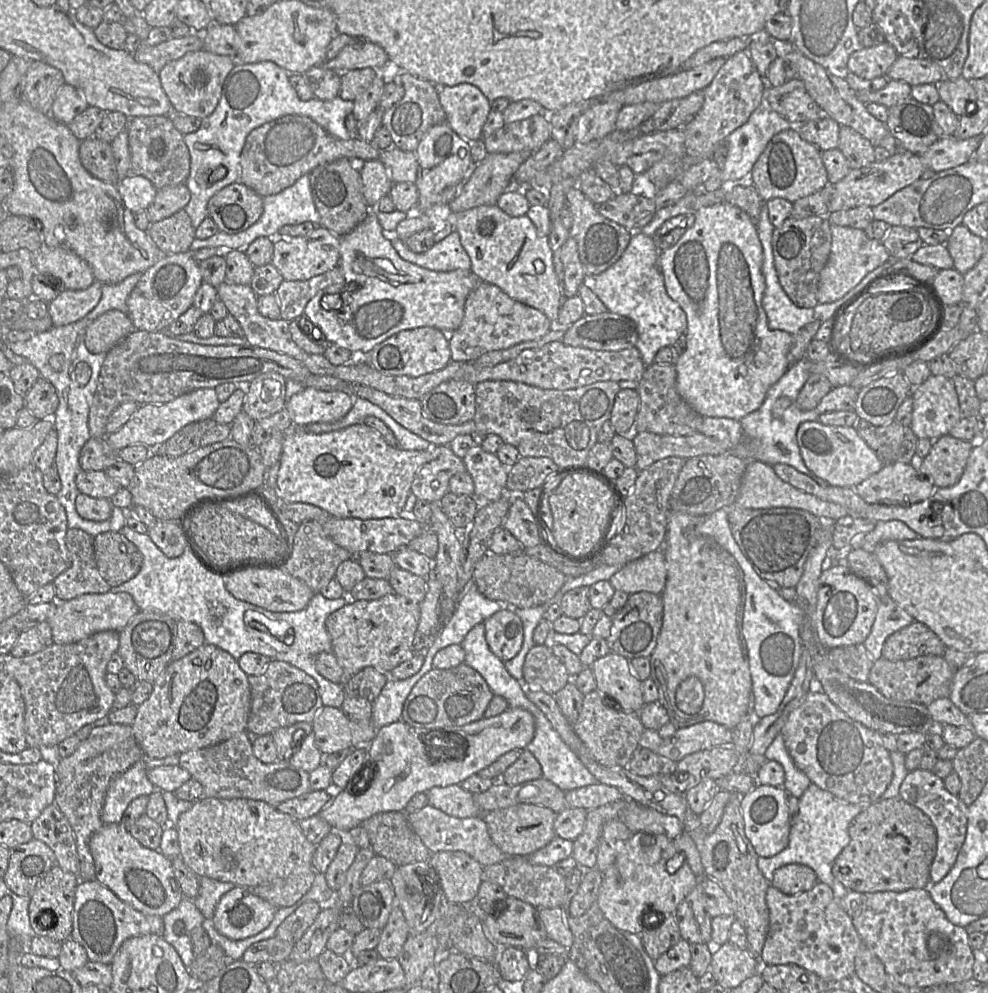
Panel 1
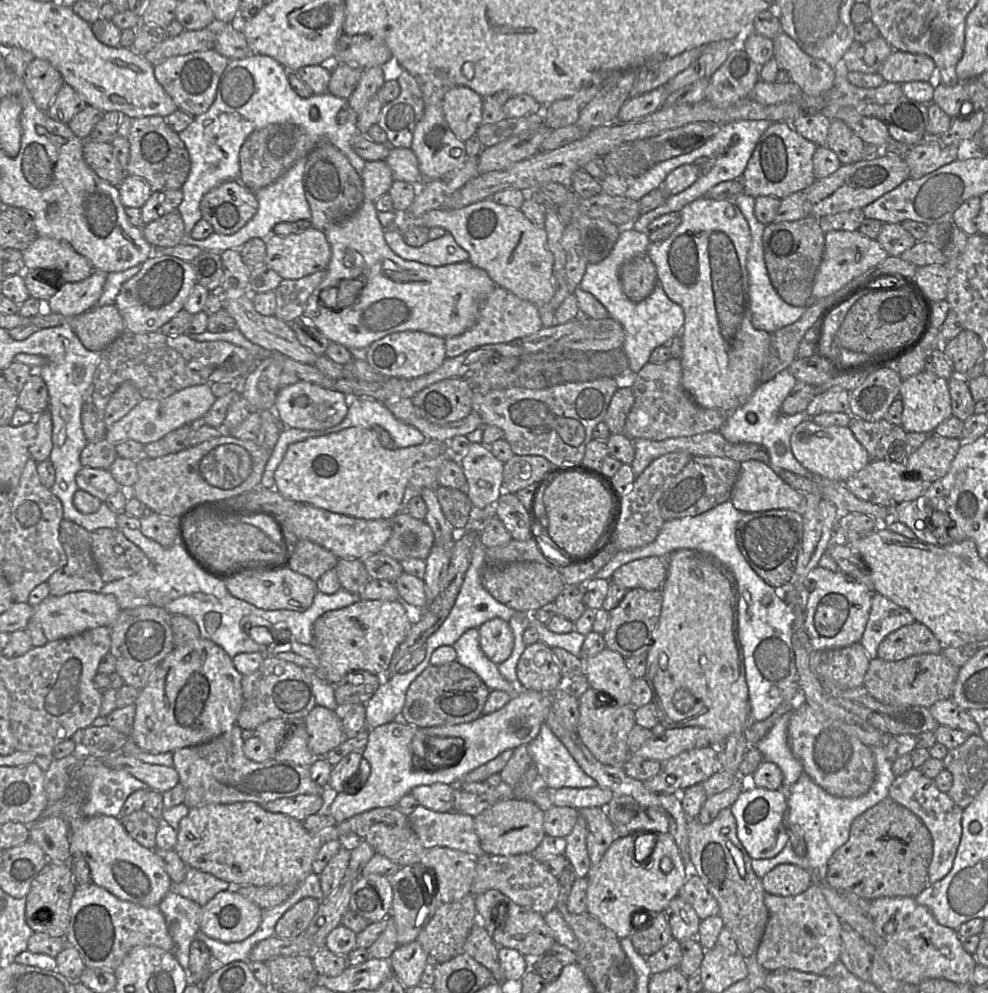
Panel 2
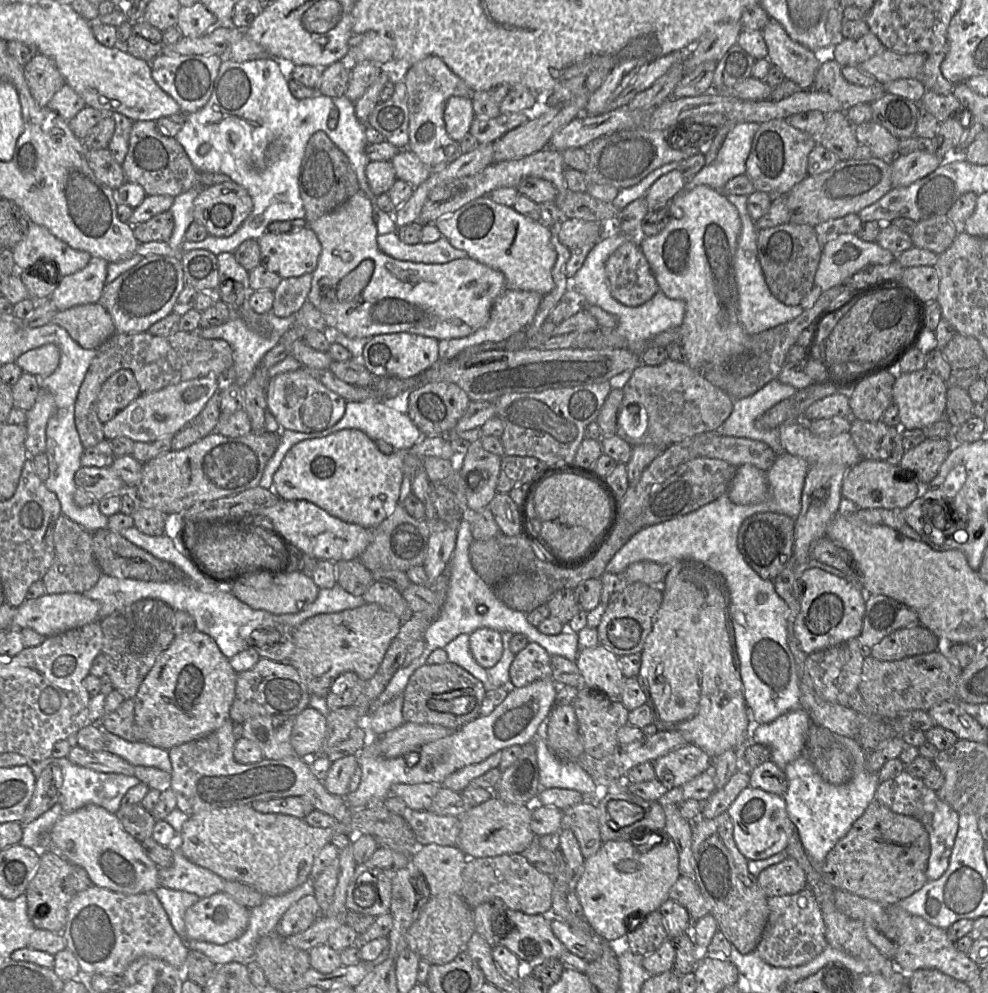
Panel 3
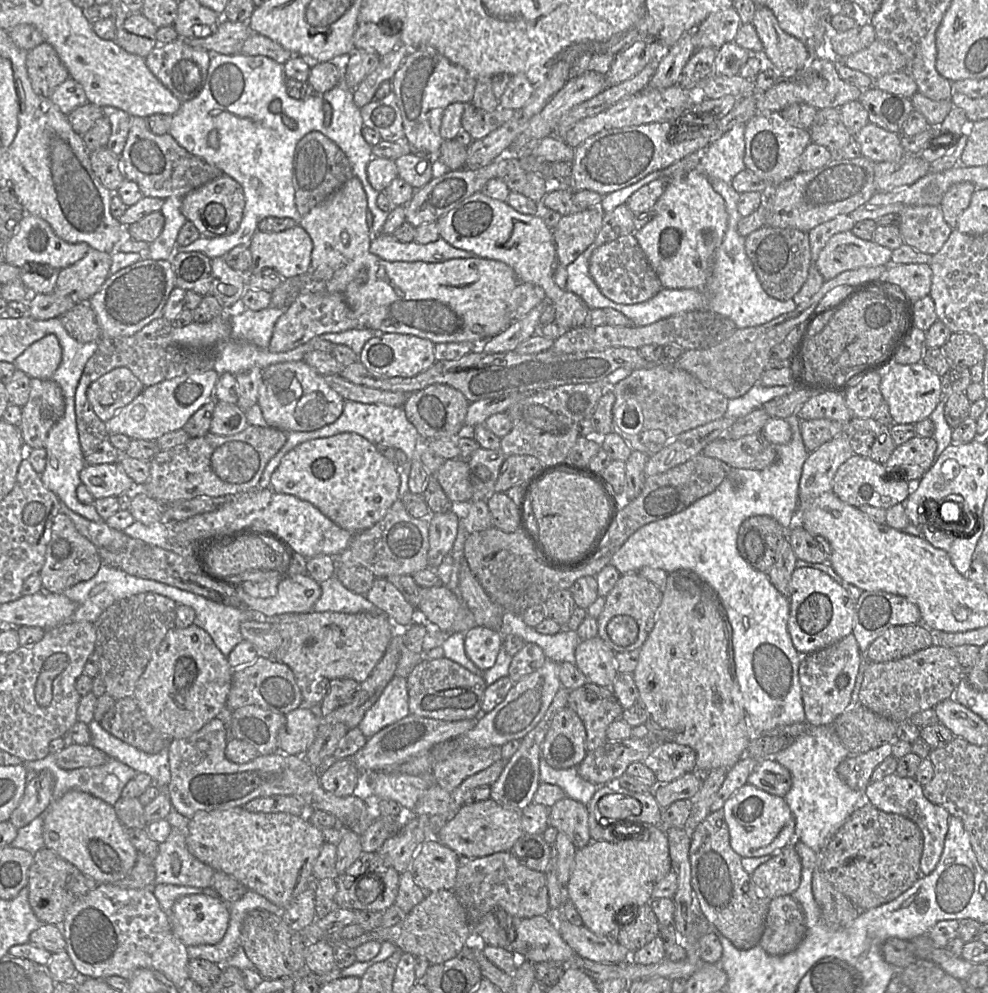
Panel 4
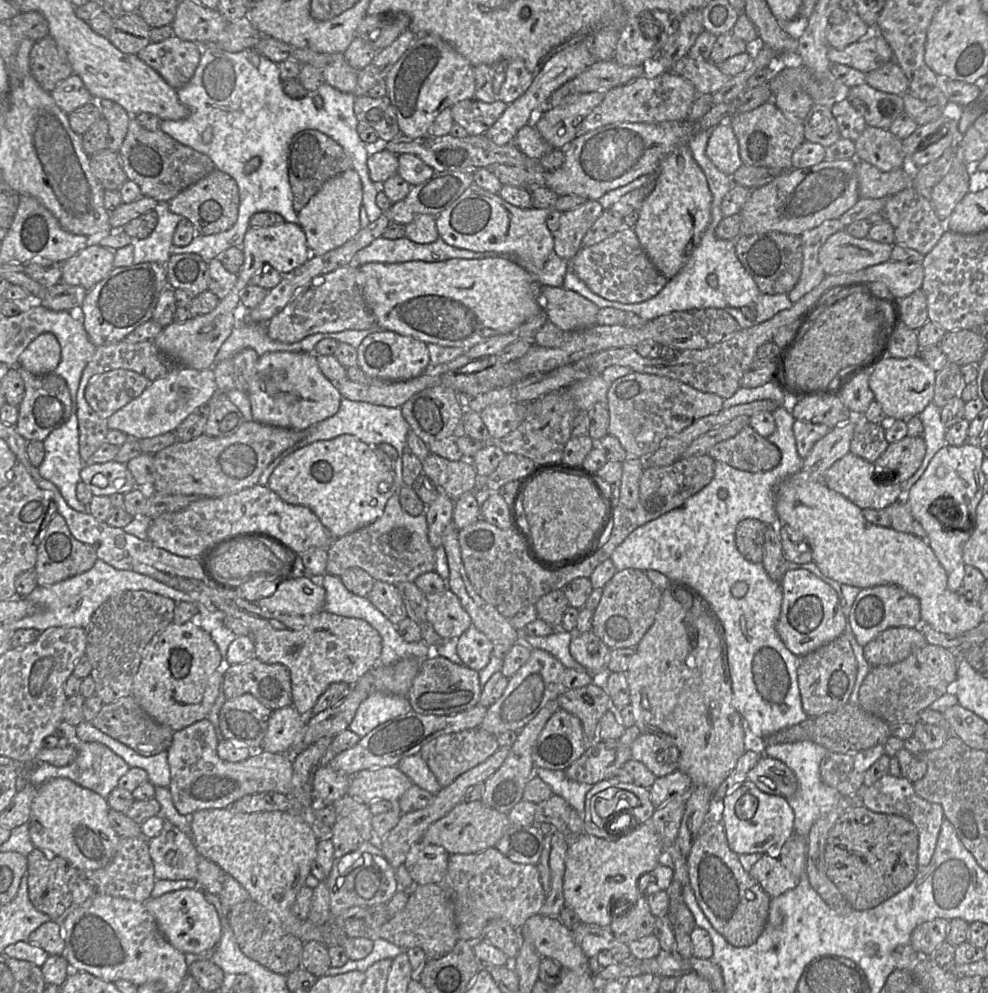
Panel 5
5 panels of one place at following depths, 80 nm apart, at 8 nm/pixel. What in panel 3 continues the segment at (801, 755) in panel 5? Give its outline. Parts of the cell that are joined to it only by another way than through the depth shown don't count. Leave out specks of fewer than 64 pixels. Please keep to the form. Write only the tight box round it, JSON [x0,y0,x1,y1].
[783,733,881,866]

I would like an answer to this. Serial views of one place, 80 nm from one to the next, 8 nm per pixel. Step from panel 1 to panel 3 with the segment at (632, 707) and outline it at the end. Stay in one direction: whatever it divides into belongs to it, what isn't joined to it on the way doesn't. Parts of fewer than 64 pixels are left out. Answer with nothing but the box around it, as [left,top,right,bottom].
[575,644,624,697]

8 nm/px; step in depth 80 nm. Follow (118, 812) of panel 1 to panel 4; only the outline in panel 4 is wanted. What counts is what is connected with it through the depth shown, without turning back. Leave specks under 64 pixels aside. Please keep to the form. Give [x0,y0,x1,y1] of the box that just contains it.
[21,753,137,806]

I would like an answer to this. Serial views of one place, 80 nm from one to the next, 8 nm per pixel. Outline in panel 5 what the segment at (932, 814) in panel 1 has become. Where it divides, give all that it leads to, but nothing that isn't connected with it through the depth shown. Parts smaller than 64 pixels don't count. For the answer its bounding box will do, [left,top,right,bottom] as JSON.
[860,774,945,868]

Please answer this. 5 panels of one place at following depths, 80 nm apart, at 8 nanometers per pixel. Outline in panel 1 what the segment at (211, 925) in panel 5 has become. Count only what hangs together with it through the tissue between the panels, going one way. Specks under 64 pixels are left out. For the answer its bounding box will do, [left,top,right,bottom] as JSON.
[212,886,276,940]

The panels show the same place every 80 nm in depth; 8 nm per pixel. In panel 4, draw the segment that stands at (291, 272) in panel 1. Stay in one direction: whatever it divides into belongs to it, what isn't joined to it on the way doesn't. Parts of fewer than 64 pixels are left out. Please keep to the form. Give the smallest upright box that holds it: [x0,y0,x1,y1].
[248,225,313,279]

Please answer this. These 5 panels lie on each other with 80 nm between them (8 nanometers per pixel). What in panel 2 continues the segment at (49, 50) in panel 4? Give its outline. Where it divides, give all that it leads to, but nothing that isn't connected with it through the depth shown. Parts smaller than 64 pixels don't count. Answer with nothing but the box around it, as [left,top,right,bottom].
[24,58,64,112]

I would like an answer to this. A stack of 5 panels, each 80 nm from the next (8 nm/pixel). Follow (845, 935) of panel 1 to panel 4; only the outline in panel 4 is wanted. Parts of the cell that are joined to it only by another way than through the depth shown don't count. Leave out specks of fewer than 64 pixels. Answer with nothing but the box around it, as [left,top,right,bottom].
[759,895,806,956]

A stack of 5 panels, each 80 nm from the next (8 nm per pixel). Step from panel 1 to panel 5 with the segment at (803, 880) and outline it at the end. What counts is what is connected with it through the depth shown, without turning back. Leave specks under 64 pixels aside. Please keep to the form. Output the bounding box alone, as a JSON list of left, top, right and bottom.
[749,834,807,897]

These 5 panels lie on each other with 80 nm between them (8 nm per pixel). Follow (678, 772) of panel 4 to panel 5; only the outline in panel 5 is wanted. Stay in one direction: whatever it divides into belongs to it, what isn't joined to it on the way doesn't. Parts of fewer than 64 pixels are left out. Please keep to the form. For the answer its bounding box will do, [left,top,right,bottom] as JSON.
[630,733,679,778]

